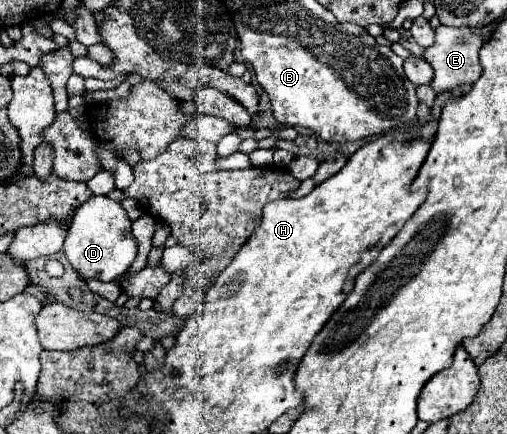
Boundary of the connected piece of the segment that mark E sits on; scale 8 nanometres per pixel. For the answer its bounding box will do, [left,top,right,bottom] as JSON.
[424,25,484,93]

